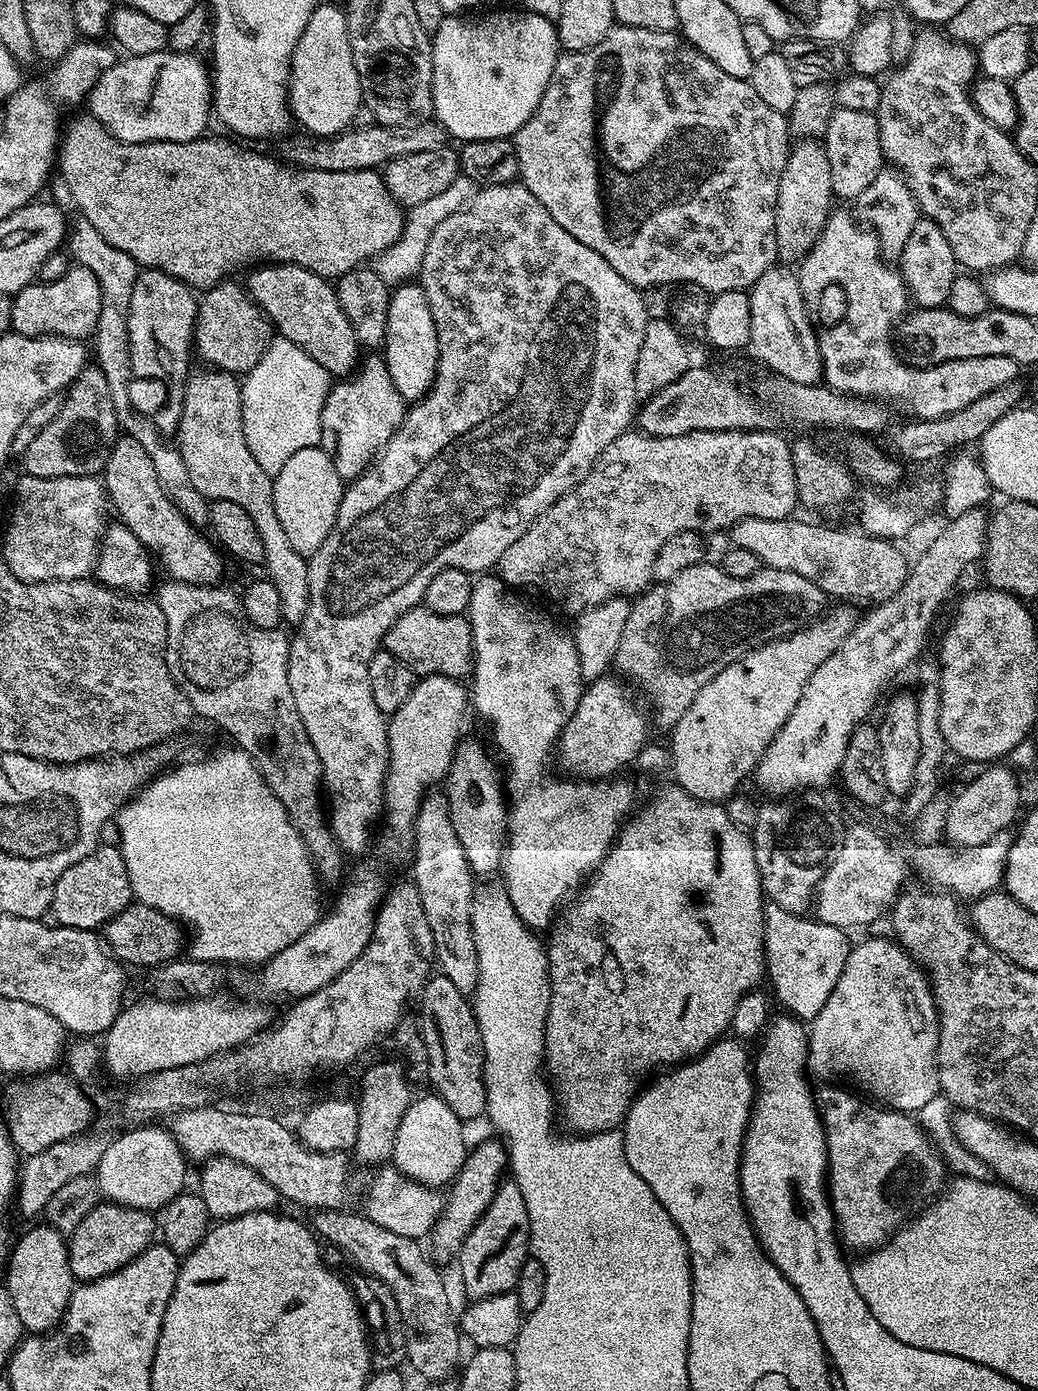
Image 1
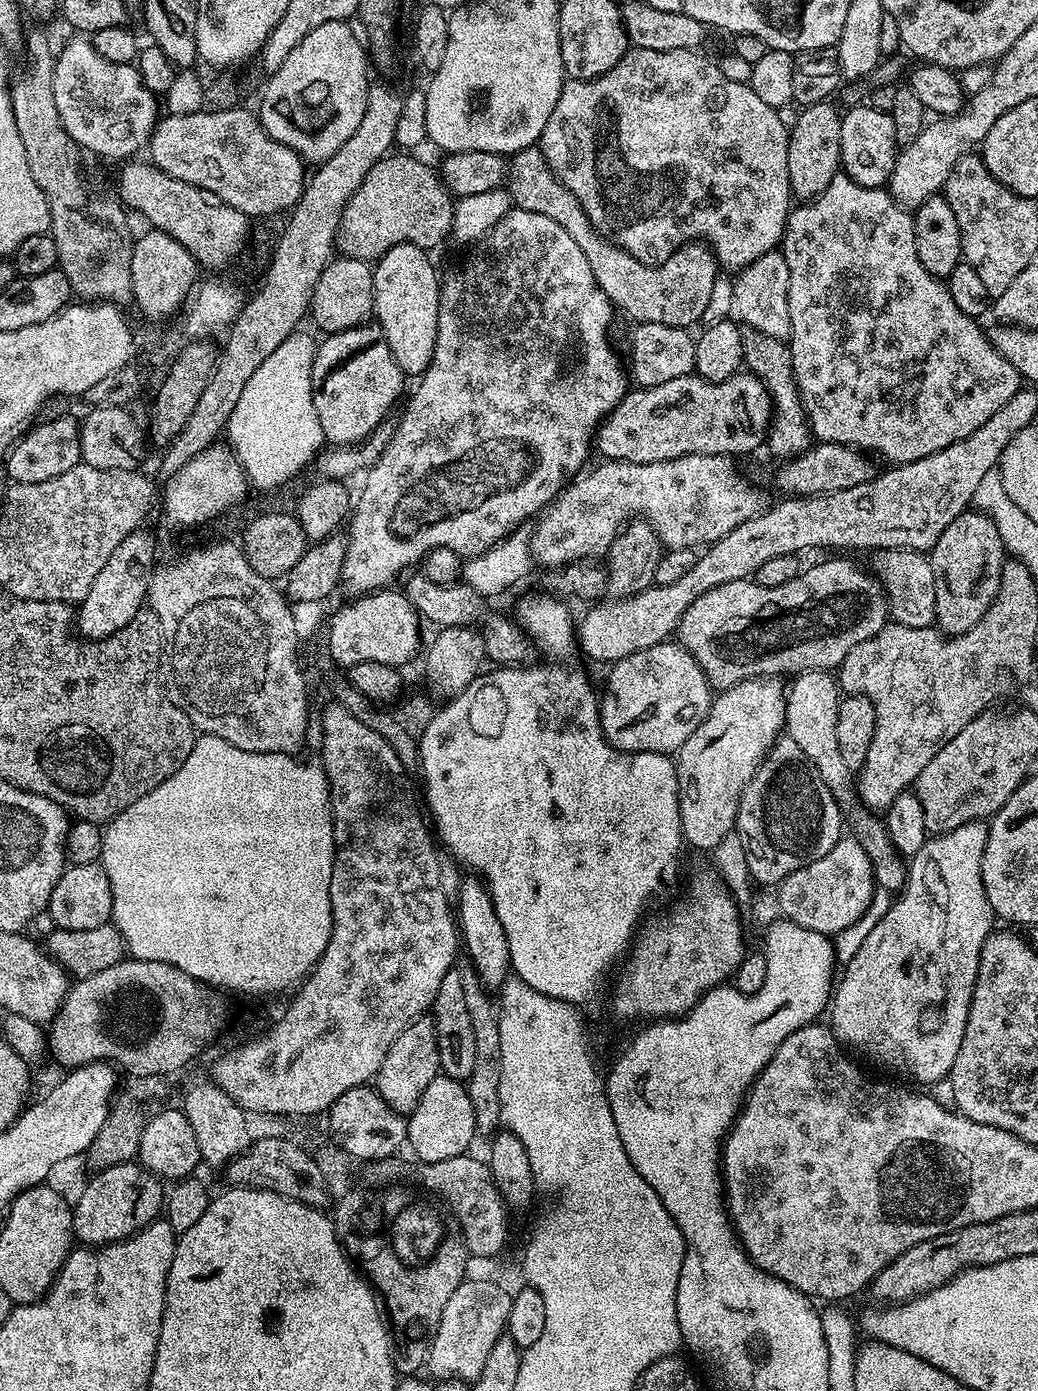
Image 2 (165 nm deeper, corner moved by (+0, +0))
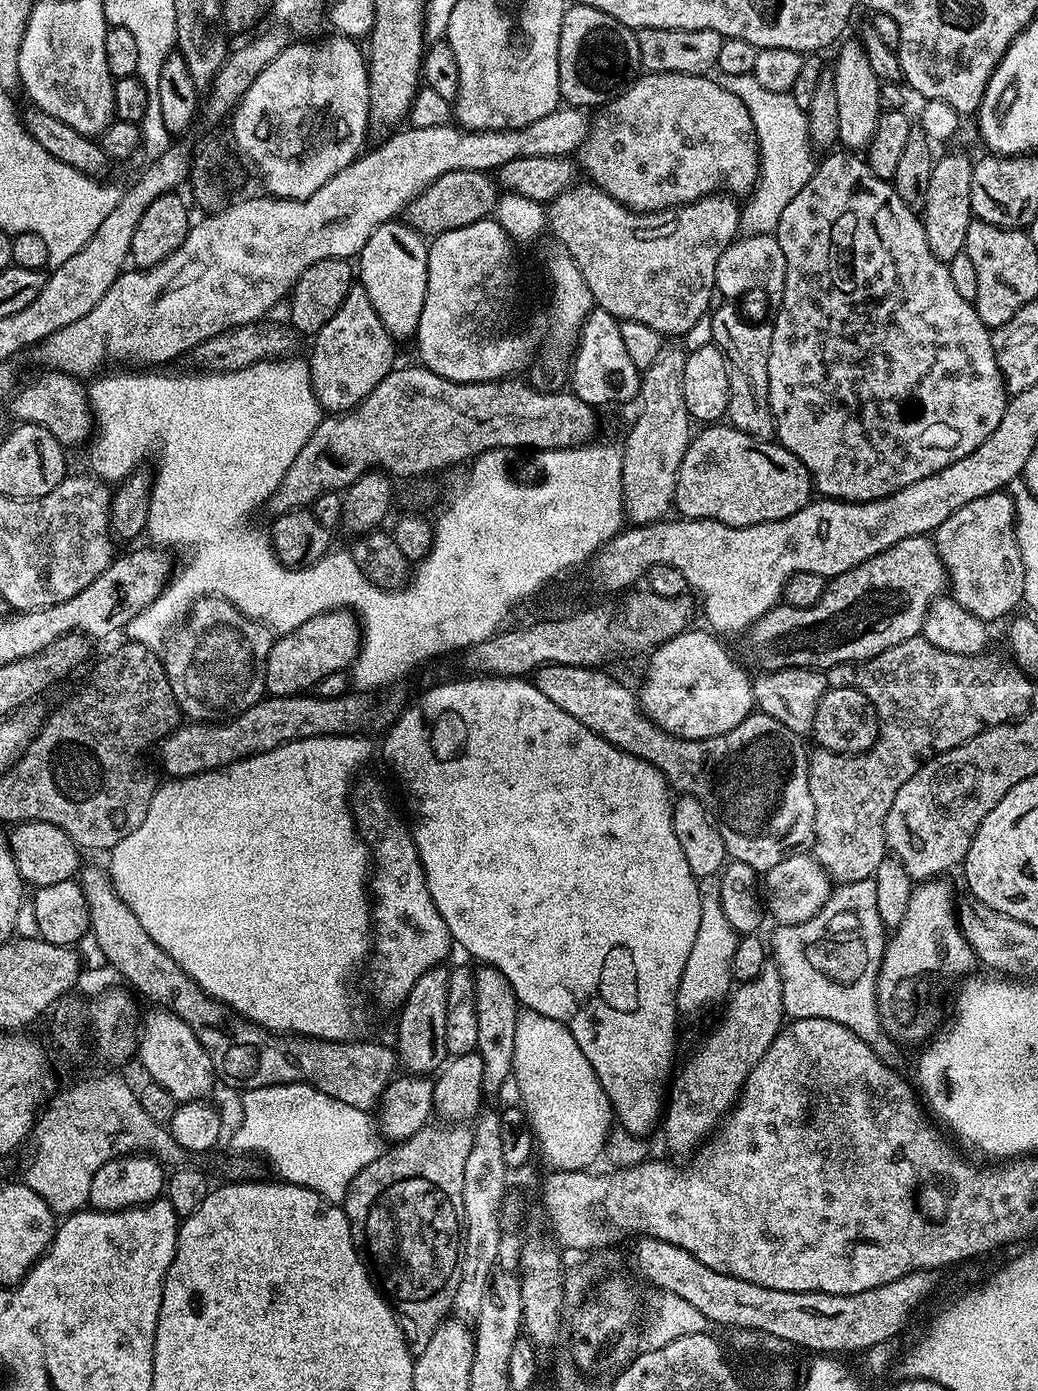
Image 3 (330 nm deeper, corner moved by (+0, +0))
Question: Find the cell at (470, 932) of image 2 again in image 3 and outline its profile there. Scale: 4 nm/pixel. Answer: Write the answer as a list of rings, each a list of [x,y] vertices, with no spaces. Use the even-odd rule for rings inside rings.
[[[480,966],[475,969],[474,990],[478,1006],[478,1042],[475,1052],[482,1058],[482,1086],[484,1092],[500,1092],[504,1083],[509,1083],[514,1062],[514,1038],[518,1027],[518,1018],[522,1005],[517,1000],[510,982],[491,966]]]

